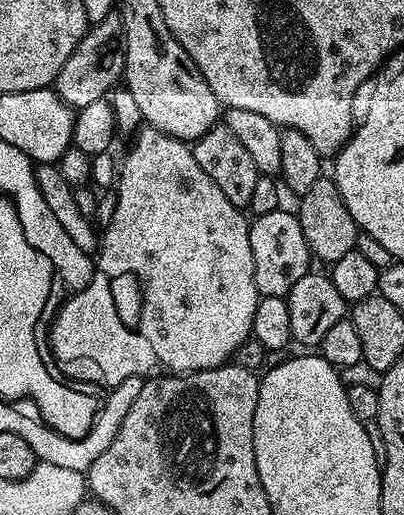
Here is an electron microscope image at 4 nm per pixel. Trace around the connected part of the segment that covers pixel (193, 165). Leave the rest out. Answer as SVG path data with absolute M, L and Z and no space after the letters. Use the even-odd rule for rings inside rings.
M144 124L137 132L132 147L124 154L118 166L118 181L114 186L114 197L117 208L110 224L102 230L98 242L98 253L94 258L92 279L85 290L72 295L55 315L50 327L50 345L56 366L65 378L76 384L91 384L96 388L111 388L122 384L127 378L152 376L157 372L168 374L193 374L196 370L209 370L215 366L223 366L235 355L236 349L248 341L254 324L254 308L258 308L261 295L255 286L255 260L251 252L249 219L244 219L245 211L239 206L230 204L226 195L198 168L198 160L194 160L189 143L180 142L174 136L162 132L158 128Z

